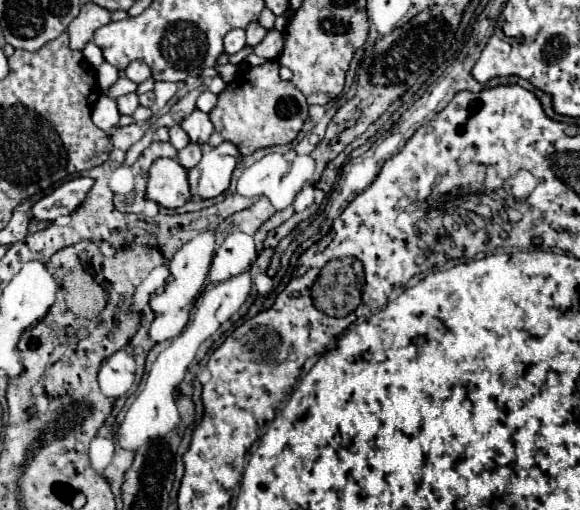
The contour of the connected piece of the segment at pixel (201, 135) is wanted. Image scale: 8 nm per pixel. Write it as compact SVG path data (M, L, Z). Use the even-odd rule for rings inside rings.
M194 110L190 116L186 116L180 122L180 126L188 132L190 140L198 142L198 144L206 144L212 130L214 130L214 126L210 122L210 116L206 112L202 112L202 110Z

